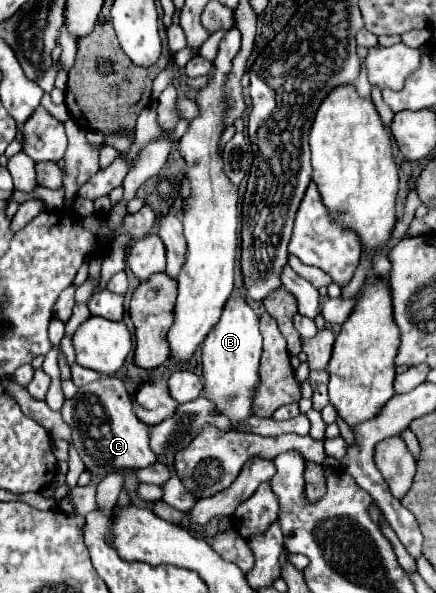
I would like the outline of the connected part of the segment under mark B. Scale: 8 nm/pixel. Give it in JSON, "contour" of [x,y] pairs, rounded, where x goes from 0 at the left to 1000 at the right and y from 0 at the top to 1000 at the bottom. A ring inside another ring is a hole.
{"contour":[[[541,482],[518,509],[500,546],[463,577],[468,614],[468,668],[482,671],[500,695],[550,712],[578,702],[578,668],[592,651],[592,610],[601,594],[601,567],[592,560],[592,533],[569,516],[560,482]]]}

